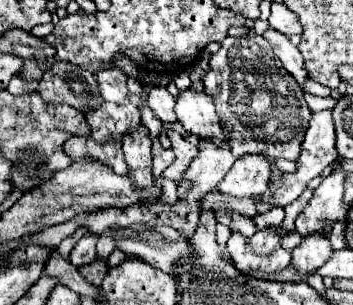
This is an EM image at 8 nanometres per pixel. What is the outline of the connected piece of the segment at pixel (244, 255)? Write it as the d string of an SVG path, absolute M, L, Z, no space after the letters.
M231 234L229 242L227 242L227 250L231 254L231 258L235 260L235 266L245 272L245 274L253 274L253 272L277 272L285 266L289 266L291 262L291 252L289 254L271 254L271 256L257 256L251 254L251 250L245 246L245 236L241 234Z

